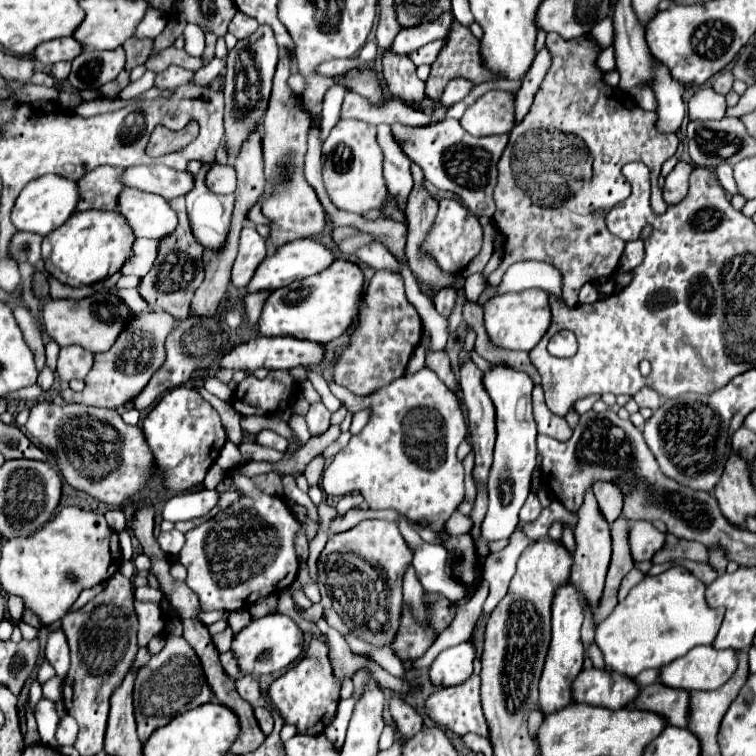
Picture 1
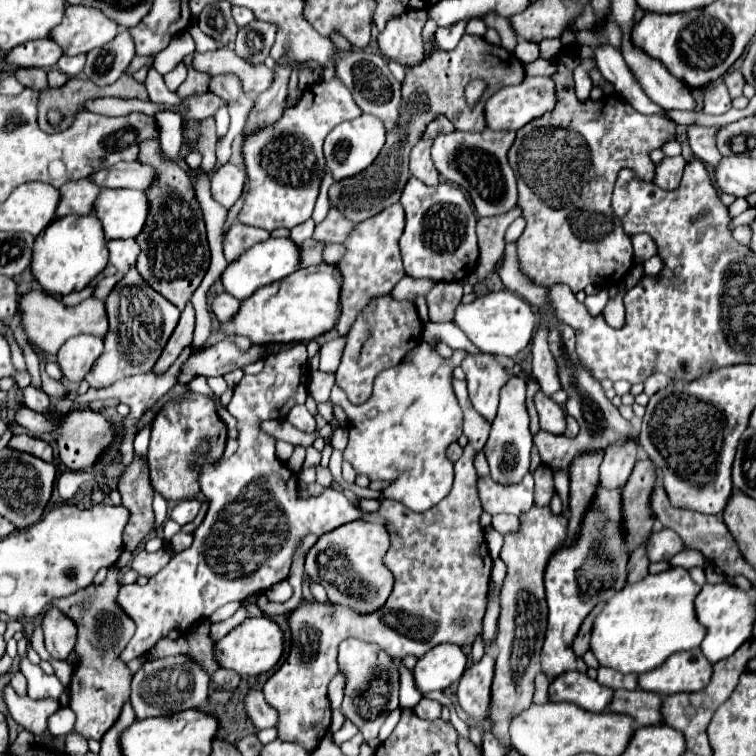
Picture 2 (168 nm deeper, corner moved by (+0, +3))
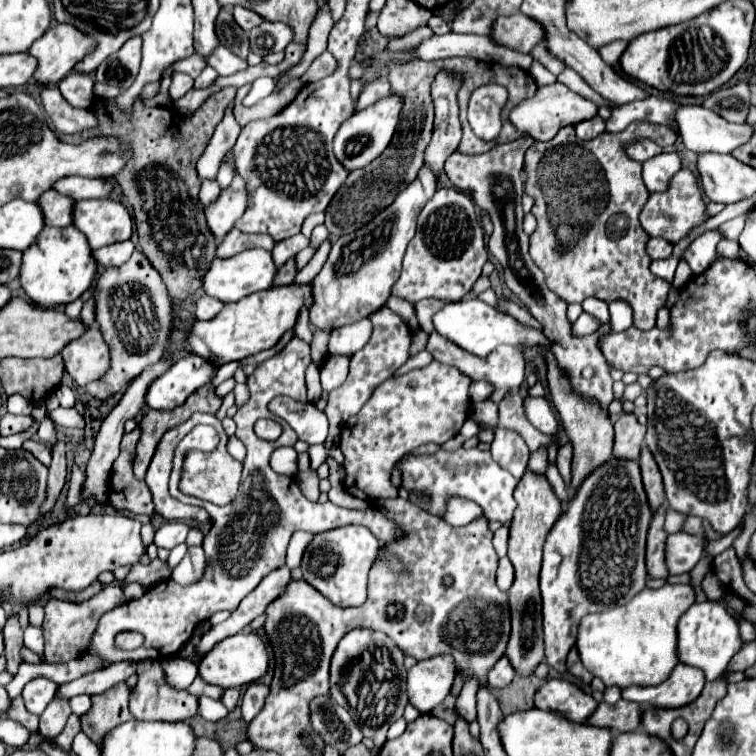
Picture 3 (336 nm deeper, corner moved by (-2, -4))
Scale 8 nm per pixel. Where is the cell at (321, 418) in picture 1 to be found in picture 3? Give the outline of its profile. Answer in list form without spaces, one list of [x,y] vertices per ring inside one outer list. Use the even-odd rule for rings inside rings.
[[[327,357],[321,365],[321,387],[325,393],[331,393],[339,385],[343,385],[349,369],[349,357]]]

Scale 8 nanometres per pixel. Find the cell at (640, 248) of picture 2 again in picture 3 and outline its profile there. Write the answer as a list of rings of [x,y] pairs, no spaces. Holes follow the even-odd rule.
[[[649,239],[645,251],[651,259],[669,259],[671,251],[673,251],[673,245],[663,241],[663,239]]]

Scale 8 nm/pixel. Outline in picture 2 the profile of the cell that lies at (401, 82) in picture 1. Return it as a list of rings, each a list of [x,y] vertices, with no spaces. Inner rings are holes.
[[[405,10],[397,18],[391,18],[377,42],[381,52],[399,62],[403,68],[419,64],[423,58],[423,26],[427,22],[427,10]]]

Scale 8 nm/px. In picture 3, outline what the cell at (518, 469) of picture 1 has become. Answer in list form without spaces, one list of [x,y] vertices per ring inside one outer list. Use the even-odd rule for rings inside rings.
[[[497,429],[491,443],[491,455],[497,465],[507,469],[515,479],[521,479],[527,471],[529,449],[519,433],[513,429]]]

